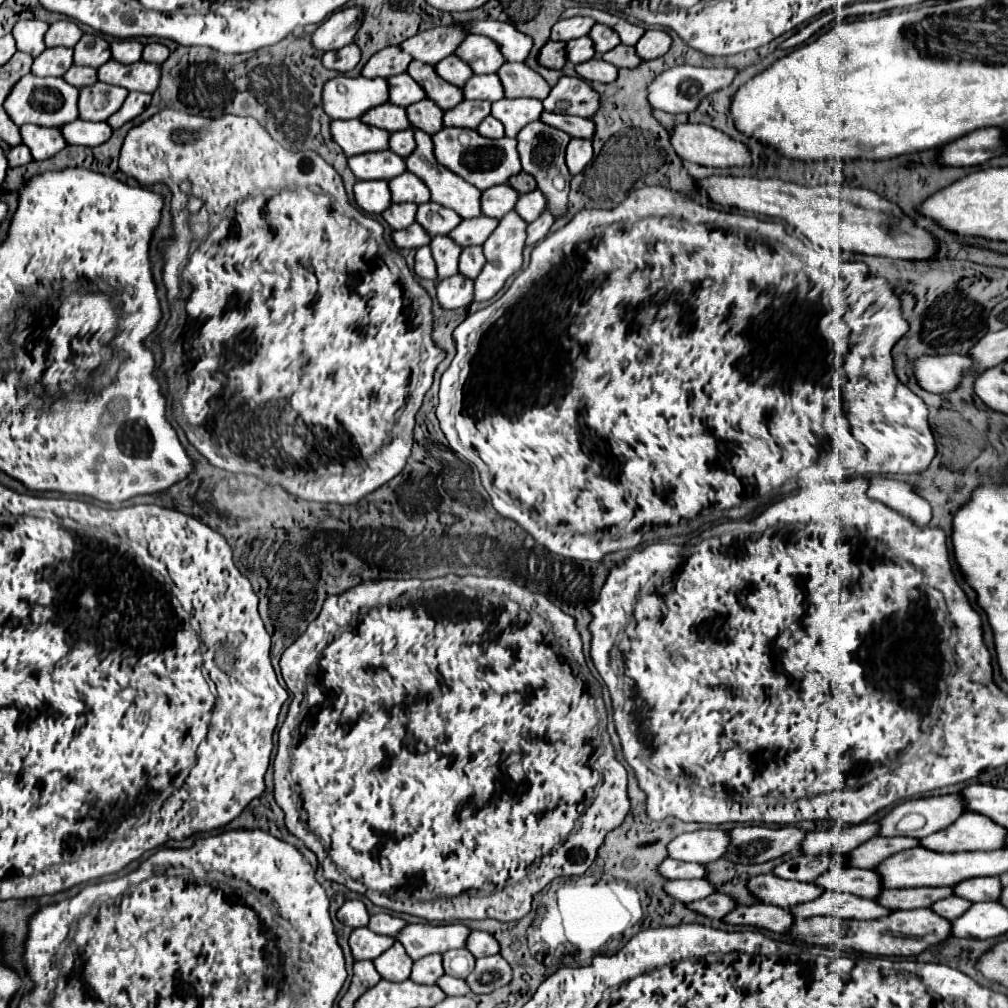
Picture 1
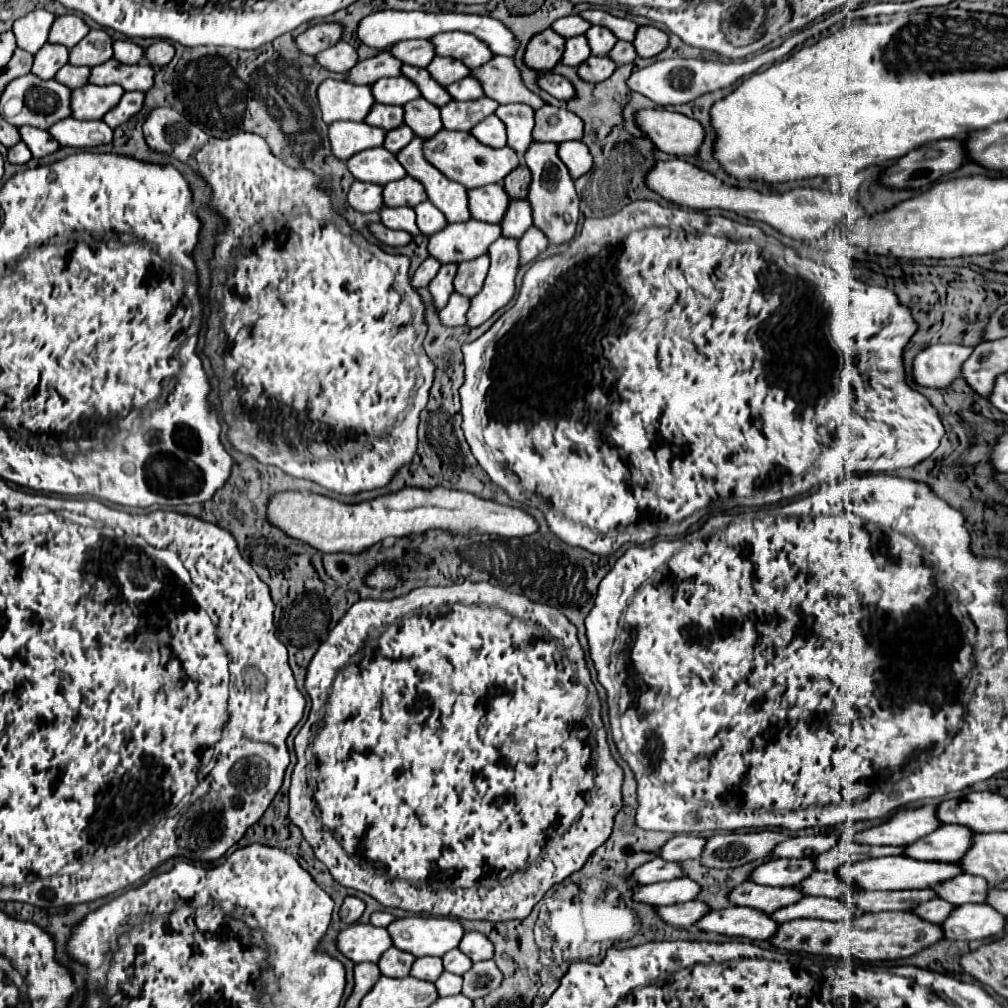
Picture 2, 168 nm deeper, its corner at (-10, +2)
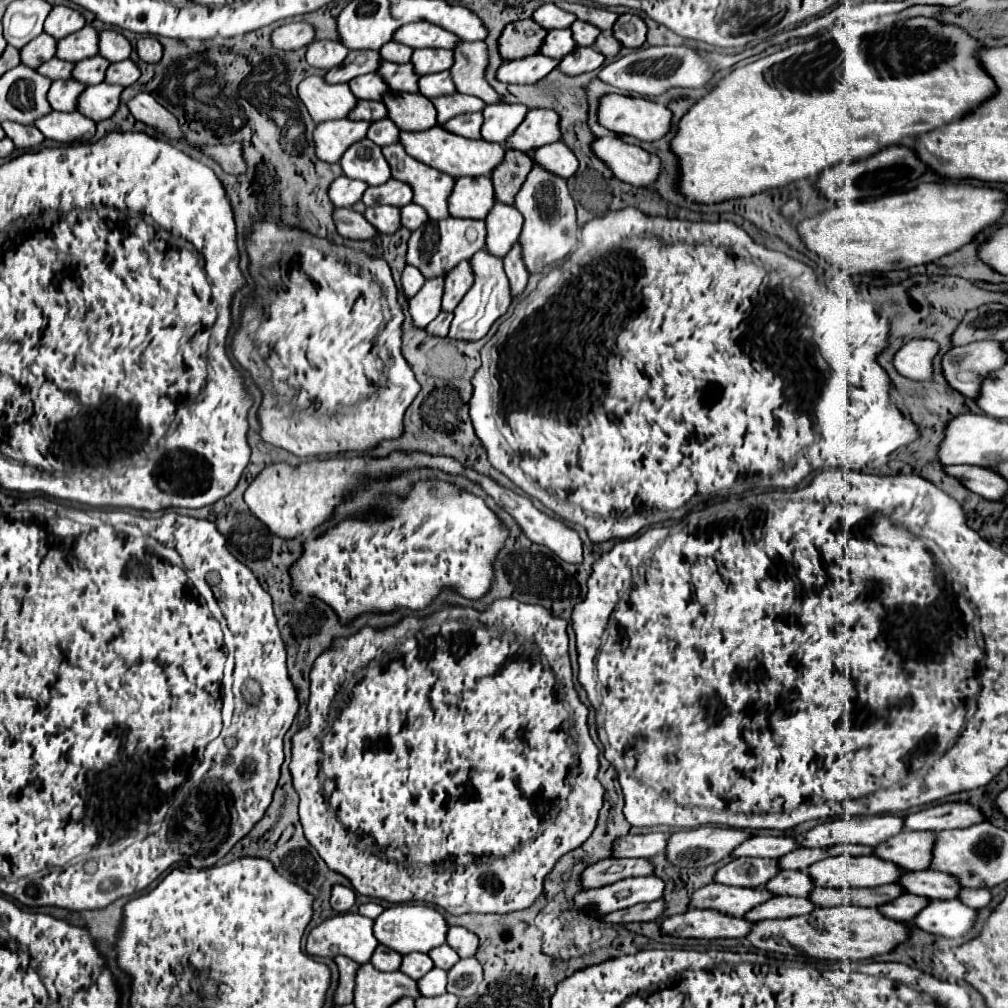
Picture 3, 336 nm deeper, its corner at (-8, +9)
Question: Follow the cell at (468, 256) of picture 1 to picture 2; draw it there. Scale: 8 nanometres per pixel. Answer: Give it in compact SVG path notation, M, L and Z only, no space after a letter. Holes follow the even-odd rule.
M477 257L475 261L463 261L463 265L457 267L457 275L453 279L453 287L459 295L465 297L475 297L485 281L487 275L487 265L489 265L489 257Z

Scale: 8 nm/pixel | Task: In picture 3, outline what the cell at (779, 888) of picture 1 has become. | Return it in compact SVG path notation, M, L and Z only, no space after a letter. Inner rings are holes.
M717 882L703 886L693 894L693 908L715 908L729 916L745 916L755 906L767 902L773 894L765 888L741 890L741 886L717 886Z

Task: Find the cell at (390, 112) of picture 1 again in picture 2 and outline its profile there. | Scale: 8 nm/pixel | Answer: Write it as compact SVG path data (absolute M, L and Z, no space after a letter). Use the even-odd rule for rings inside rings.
M373 105L369 115L365 117L367 125L391 131L399 125L403 125L403 107L393 107L393 105Z

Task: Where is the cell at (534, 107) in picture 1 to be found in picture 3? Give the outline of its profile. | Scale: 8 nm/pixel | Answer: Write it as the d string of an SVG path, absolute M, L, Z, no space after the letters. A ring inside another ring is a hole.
M489 104L483 110L485 124L481 128L483 140L505 144L505 138L517 130L517 126L525 120L525 114L529 112L527 106L521 104Z

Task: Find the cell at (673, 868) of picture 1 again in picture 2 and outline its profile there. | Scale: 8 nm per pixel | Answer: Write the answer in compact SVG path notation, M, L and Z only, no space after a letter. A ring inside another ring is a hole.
M661 857L639 865L631 873L631 879L637 885L649 885L649 883L659 883L659 881L669 881L669 879L675 879L675 877L683 877L683 871L679 869L679 865L663 861Z

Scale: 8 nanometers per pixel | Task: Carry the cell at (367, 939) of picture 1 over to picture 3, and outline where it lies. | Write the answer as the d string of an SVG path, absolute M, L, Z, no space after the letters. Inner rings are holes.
M357 912L329 918L307 936L307 952L311 956L335 958L343 954L359 964L369 962L377 944L373 920Z

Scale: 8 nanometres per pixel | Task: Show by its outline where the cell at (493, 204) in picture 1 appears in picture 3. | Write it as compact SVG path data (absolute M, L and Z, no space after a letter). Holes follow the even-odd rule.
M489 176L457 178L453 194L449 196L449 212L455 218L485 220L485 214L495 204L493 182Z

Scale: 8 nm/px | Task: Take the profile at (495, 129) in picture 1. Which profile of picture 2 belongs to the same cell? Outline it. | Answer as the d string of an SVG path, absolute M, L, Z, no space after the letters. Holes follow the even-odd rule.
M489 115L481 123L477 123L469 133L477 141L481 141L483 145L489 145L489 147L495 147L495 149L497 147L505 147L505 143L507 143L507 135L505 135L503 123L495 115Z

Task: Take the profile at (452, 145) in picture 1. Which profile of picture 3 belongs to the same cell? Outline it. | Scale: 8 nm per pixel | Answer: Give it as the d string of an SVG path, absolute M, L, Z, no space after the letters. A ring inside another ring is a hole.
M441 126L423 130L423 132L401 132L401 144L405 146L407 154L415 160L429 164L431 168L445 172L453 178L459 176L489 176L493 172L493 166L501 164L501 158L505 156L505 148L495 142L485 140L469 140L463 136L457 136Z

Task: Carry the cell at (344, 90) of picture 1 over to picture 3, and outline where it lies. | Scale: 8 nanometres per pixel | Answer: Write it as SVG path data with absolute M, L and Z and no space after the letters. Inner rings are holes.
M323 76L305 78L299 86L299 98L317 124L345 118L357 106L357 98L347 84L327 84Z

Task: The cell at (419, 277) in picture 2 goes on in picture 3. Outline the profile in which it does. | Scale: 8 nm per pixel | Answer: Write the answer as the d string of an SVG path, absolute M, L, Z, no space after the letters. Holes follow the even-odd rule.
M405 266L403 276L401 276L401 284L403 284L403 292L411 298L425 284L425 276L415 266Z

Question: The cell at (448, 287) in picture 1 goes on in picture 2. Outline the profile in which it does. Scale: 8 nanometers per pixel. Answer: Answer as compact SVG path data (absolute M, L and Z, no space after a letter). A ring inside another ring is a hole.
M457 293L451 295L451 301L447 303L447 307L439 313L439 319L445 327L459 327L465 325L465 313L469 309L469 299L467 297L459 297Z

